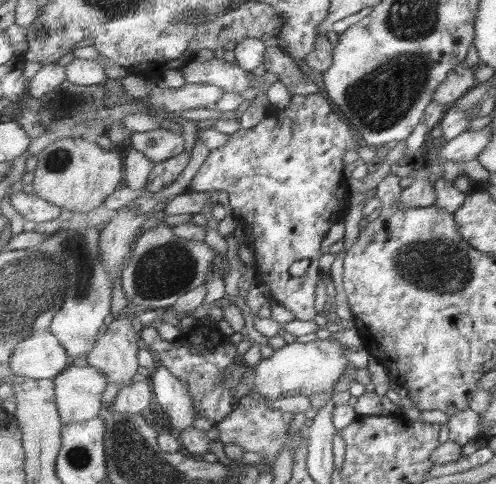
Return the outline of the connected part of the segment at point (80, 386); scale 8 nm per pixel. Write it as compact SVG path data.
M92 364L86 367L71 366L54 379L57 384L58 405L62 412L64 425L84 420L92 420L102 413L104 409L104 393L110 385L108 374L98 371Z

